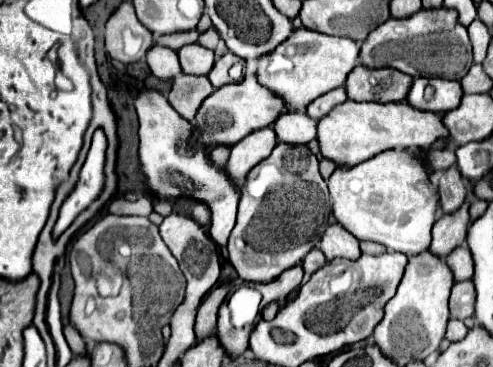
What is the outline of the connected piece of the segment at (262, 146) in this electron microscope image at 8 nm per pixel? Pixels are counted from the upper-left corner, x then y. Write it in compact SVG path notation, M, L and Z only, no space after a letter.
M264 128L264 130L256 130L250 136L246 136L244 140L240 140L238 144L232 146L228 164L226 164L226 172L232 180L232 184L240 190L242 182L246 180L246 174L250 172L250 168L254 168L256 164L260 164L264 158L270 156L272 148L276 146L276 134L272 128Z

